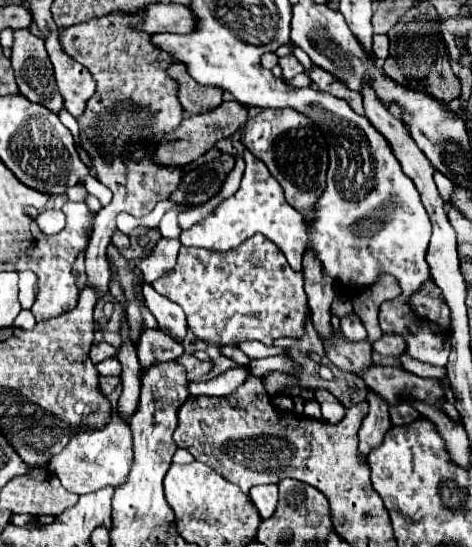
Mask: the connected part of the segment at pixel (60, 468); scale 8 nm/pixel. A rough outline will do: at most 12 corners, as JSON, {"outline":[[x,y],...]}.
{"outline":[[129,421],[73,435],[49,469],[67,491],[121,487]]}

